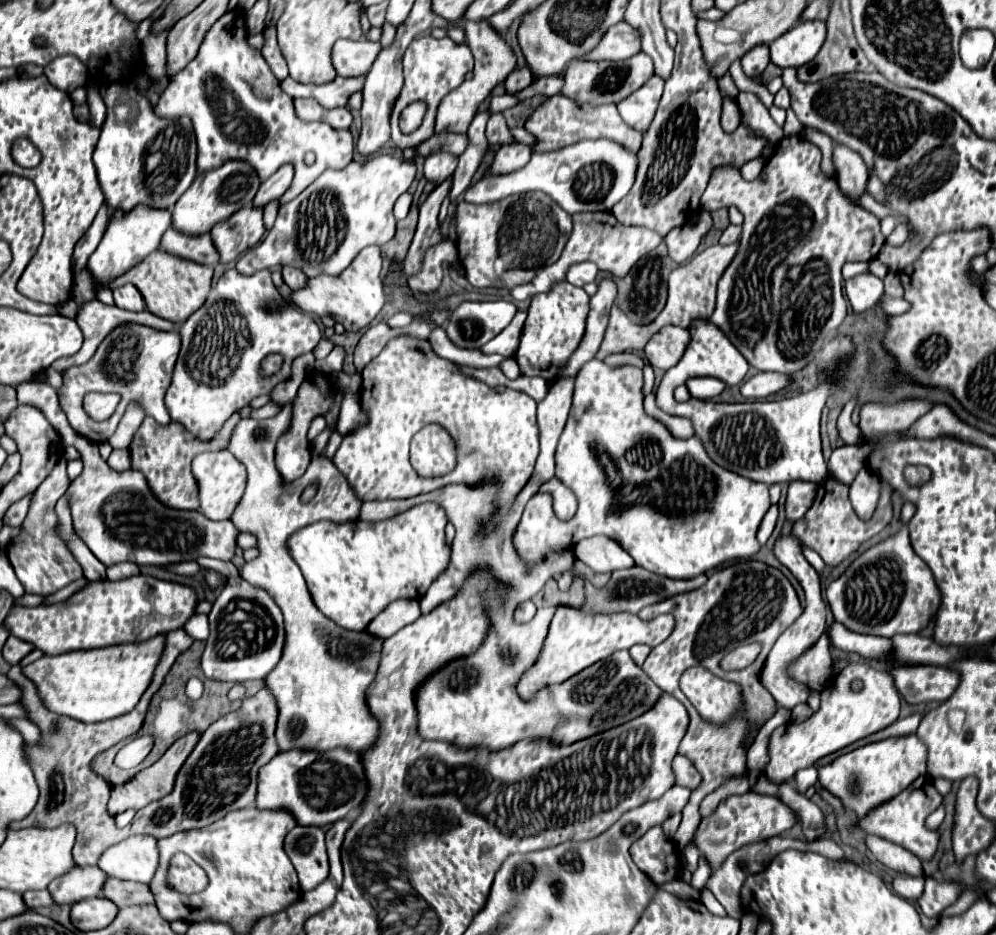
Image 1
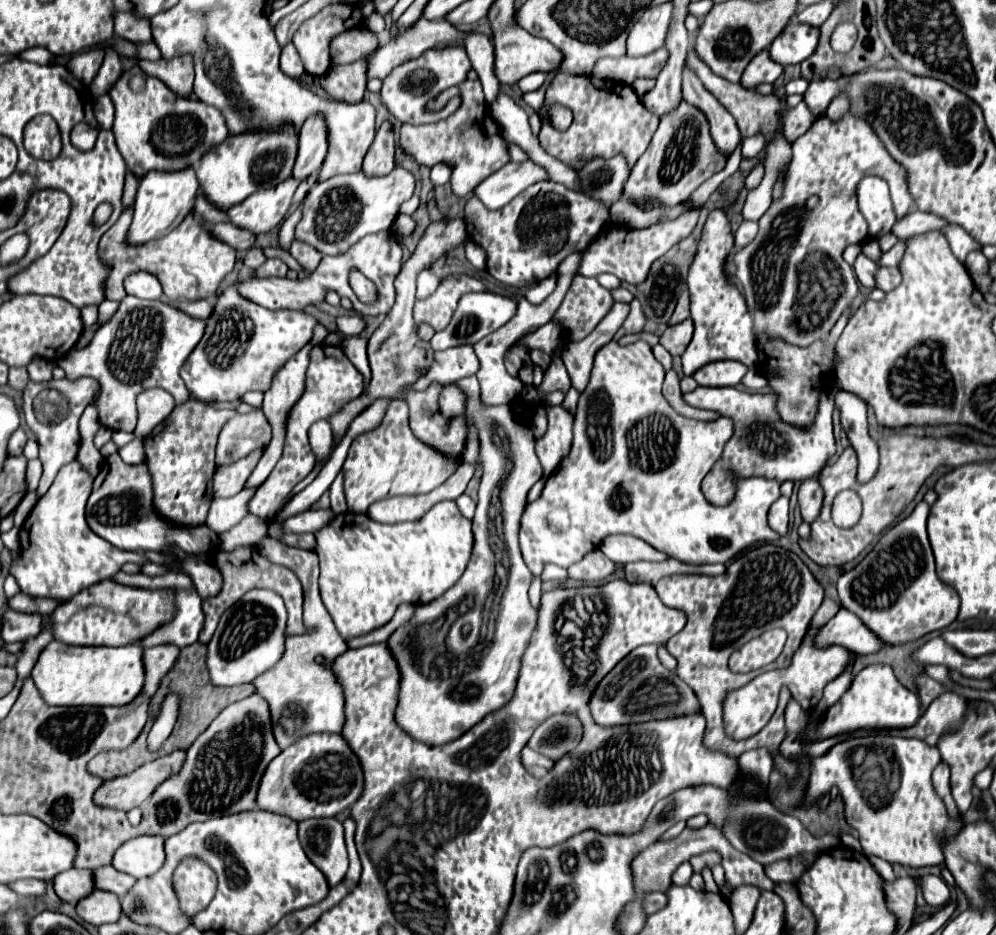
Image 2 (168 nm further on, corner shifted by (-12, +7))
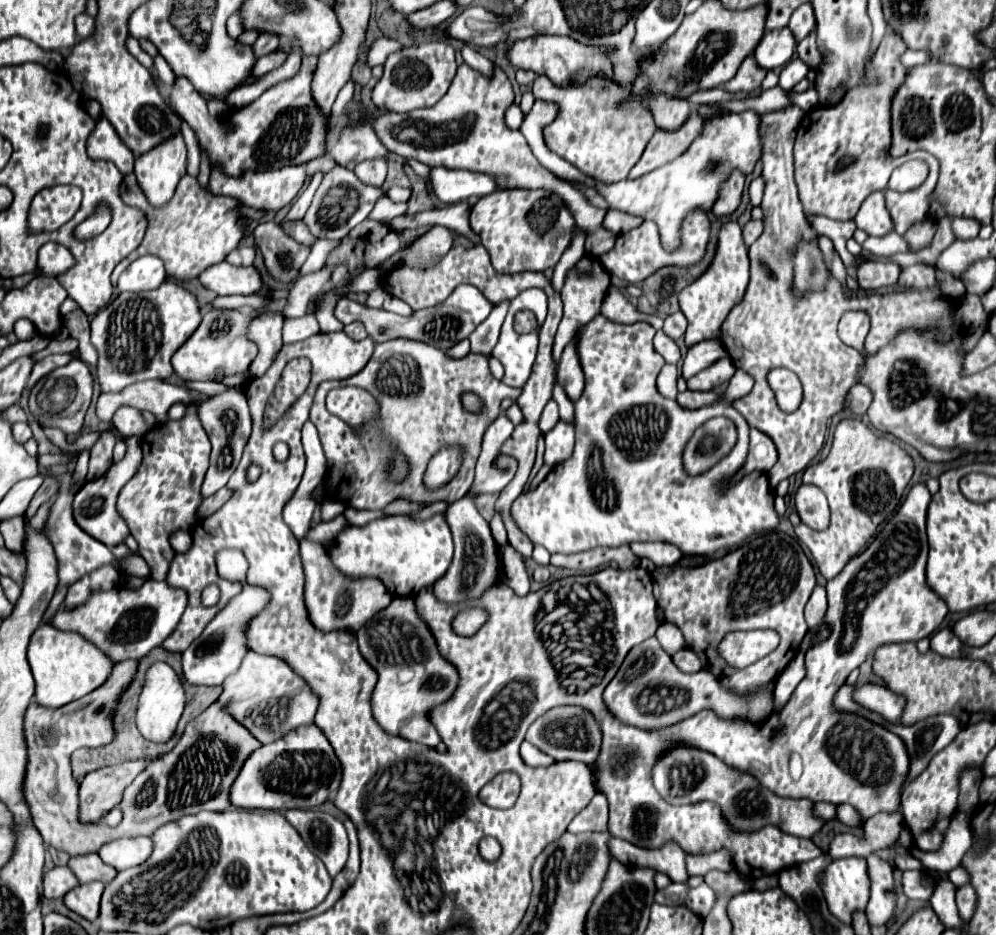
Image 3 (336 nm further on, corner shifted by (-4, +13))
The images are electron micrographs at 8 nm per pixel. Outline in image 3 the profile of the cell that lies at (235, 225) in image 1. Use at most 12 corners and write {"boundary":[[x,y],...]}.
{"boundary":[[304,166],[246,172],[212,170],[208,190],[248,208],[278,212],[306,178]]}

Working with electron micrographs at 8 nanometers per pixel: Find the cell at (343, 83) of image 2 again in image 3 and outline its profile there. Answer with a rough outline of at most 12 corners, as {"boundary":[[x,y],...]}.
{"boundary":[[374,38],[366,52],[366,66],[382,64],[390,52],[400,50],[396,40]]}

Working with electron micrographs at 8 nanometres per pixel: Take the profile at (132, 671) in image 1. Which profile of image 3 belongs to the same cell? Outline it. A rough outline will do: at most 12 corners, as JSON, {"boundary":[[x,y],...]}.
{"boundary":[[42,624],[28,644],[40,706],[90,694],[116,666],[90,640]]}

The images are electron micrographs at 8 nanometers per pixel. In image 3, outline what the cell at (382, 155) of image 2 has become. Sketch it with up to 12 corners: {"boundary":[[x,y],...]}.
{"boundary":[[384,158],[360,162],[354,168],[364,184],[382,186],[386,180]]}

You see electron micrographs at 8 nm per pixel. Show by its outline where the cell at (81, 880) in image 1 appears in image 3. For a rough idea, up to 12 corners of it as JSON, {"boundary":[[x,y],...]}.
{"boundary":[[68,866],[44,874],[46,898],[62,898],[78,886]]}

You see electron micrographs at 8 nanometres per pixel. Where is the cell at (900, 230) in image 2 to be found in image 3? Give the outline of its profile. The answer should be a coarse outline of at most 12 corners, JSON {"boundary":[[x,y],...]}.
{"boundary":[[954,218],[956,240],[974,240],[980,224],[972,218]]}

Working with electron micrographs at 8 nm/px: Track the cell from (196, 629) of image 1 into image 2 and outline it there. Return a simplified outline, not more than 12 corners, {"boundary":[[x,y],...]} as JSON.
{"boundary":[[174,588],[174,618],[146,634],[144,650],[194,644],[204,614],[198,592]]}

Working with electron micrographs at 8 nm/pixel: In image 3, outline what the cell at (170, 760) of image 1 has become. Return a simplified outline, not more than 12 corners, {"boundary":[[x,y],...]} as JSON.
{"boundary":[[130,760],[86,774],[80,820],[98,822],[144,770]]}

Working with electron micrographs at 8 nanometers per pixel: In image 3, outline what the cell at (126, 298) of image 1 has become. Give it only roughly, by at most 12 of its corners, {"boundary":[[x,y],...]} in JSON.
{"boundary":[[140,256],[118,278],[120,292],[154,290],[166,280],[156,256]]}

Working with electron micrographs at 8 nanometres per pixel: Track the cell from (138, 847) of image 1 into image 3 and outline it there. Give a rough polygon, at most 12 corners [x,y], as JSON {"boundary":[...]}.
{"boundary":[[118,838],[98,850],[116,870],[134,868],[152,854],[152,838]]}

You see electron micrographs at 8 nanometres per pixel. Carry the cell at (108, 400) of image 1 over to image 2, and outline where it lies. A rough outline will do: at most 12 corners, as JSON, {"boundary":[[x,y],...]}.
{"boundary":[[94,378],[28,382],[22,412],[38,436],[44,496],[76,458]]}

